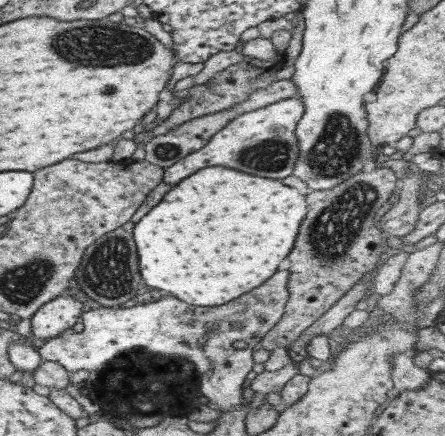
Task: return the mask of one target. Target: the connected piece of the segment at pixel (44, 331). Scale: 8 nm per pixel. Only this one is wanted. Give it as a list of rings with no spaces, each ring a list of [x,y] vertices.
[[[71,297],[54,298],[40,306],[29,319],[30,339],[38,344],[62,334],[78,322],[81,304]]]

